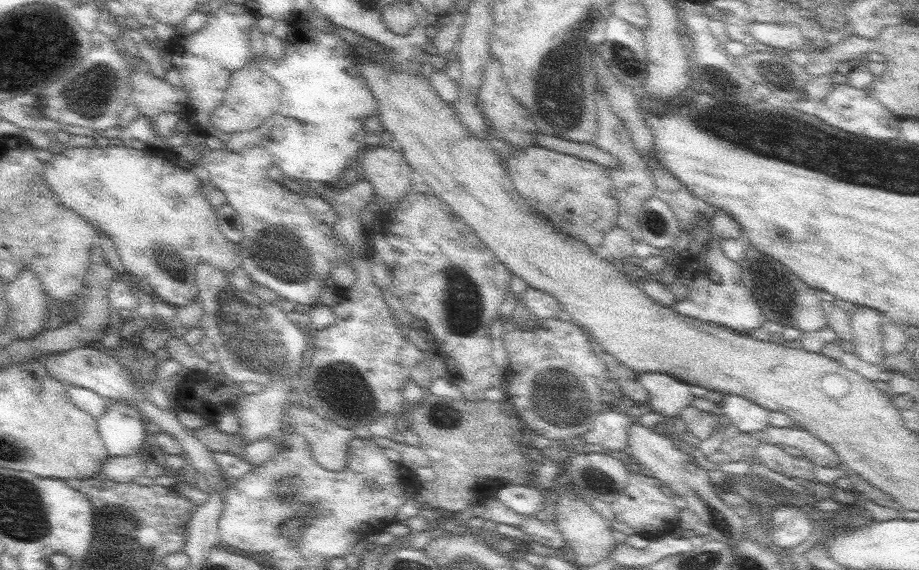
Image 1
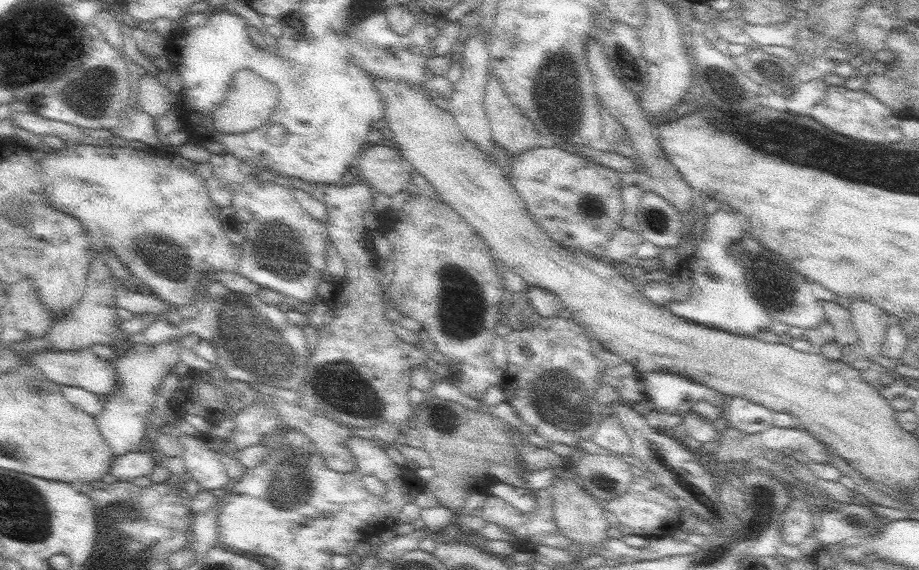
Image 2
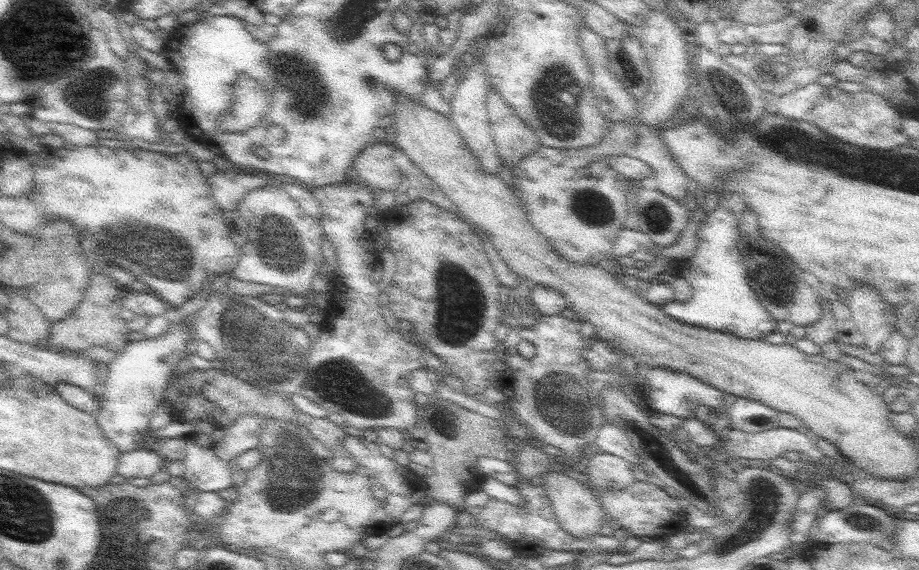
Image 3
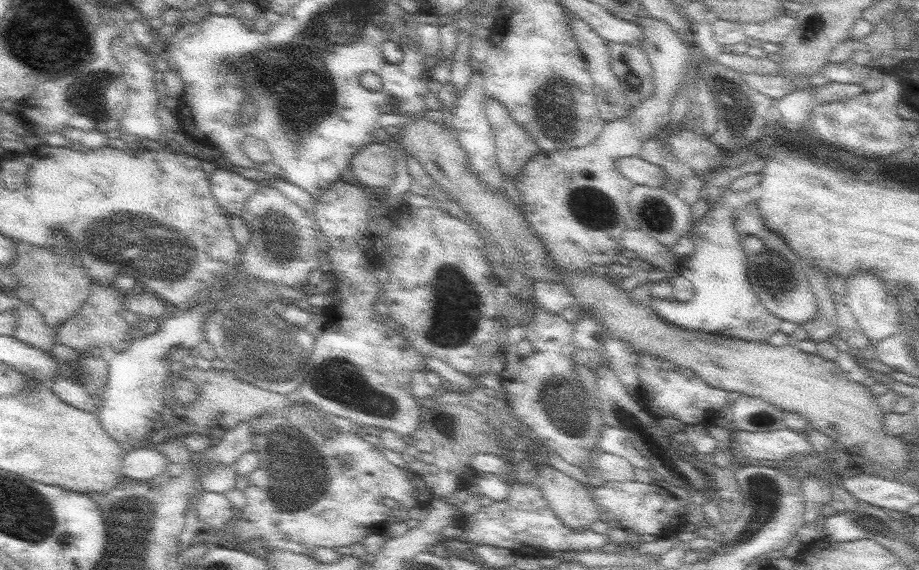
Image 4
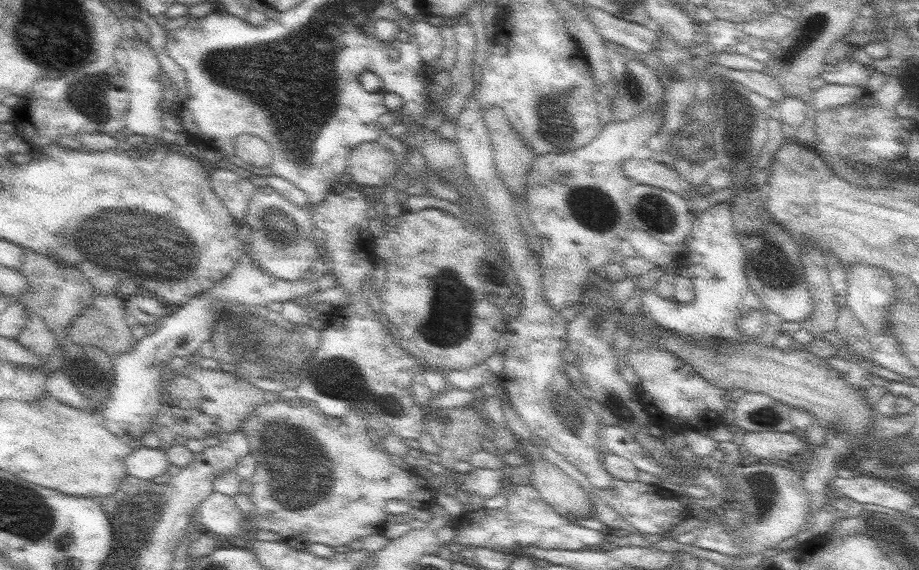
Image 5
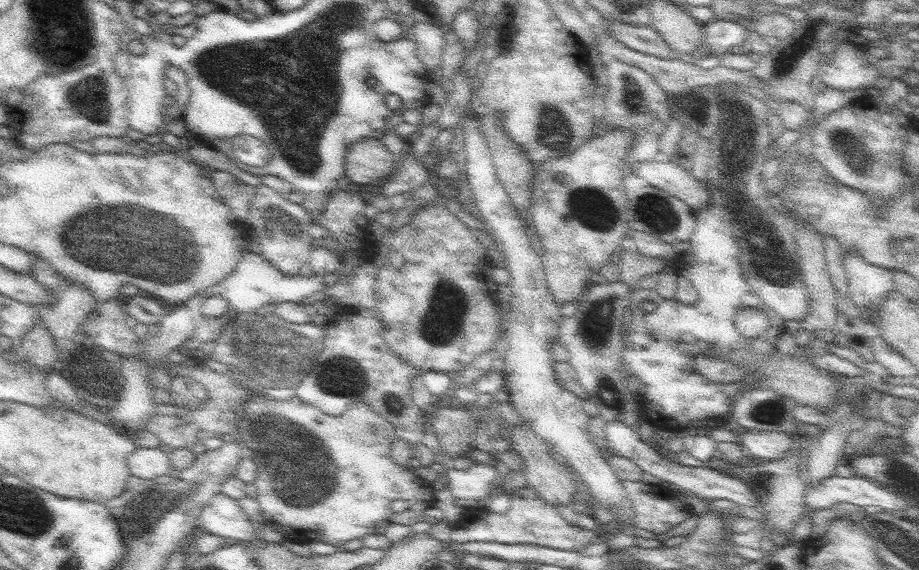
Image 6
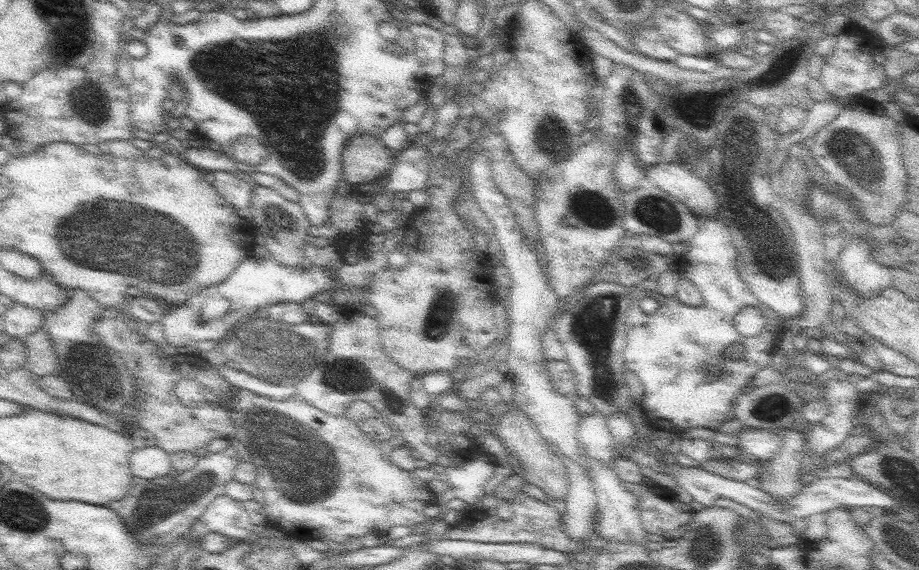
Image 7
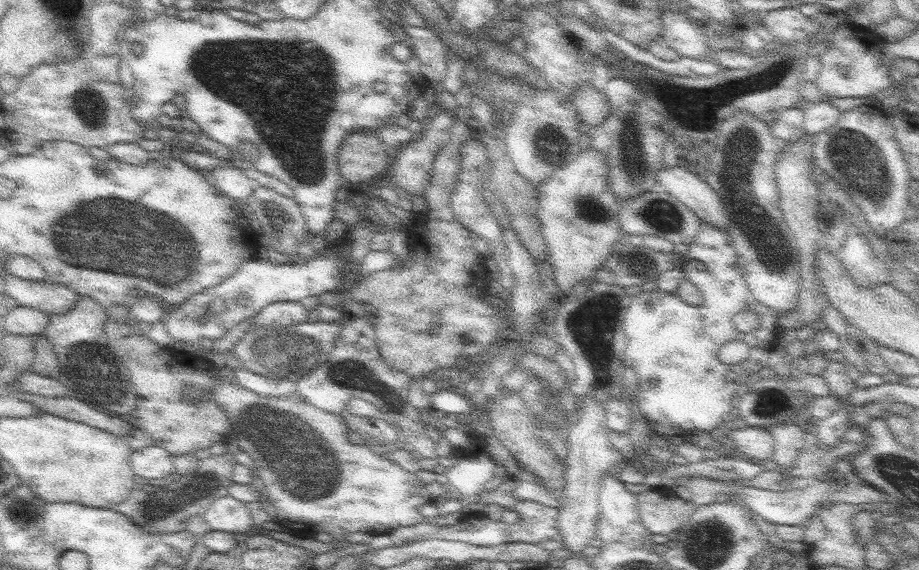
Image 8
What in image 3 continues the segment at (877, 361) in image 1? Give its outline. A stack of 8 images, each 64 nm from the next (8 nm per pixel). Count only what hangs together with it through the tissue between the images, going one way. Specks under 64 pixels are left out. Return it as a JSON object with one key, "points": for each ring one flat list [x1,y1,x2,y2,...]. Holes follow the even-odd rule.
{"points":[[855,286,847,300,851,318,865,338,865,348,873,354,897,330,897,310,871,286]]}

